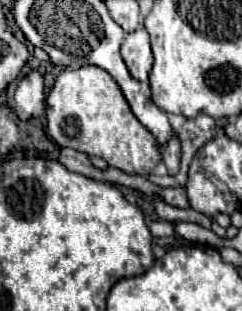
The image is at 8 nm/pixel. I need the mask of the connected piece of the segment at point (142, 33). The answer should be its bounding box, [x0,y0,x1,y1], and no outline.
[122,27,152,83]

